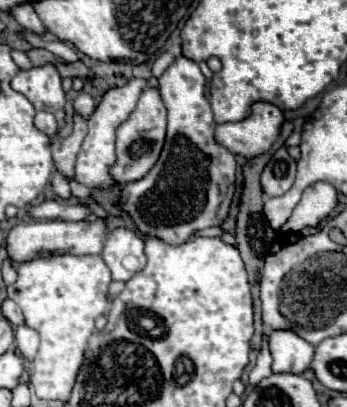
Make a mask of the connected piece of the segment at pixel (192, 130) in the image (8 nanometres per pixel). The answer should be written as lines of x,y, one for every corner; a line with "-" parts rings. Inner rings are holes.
178,55
158,79
162,99
168,107
168,133
164,151
152,171
140,181
122,187
120,201
138,231
160,237
170,245
184,243
194,231
220,225
230,207
236,161
230,151
214,141
214,117
204,95
206,77
196,61

